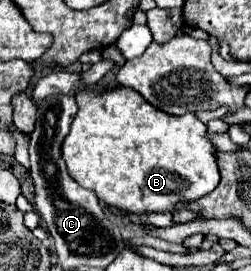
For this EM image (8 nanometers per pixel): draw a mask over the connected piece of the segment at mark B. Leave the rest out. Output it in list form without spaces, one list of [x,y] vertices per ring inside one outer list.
[[[118,88],[96,94],[92,90],[84,90],[76,94],[78,114],[70,126],[70,134],[64,140],[62,154],[70,176],[88,190],[94,190],[96,196],[108,206],[132,212],[174,212],[178,204],[196,202],[198,198],[212,192],[220,182],[216,146],[208,138],[208,128],[194,114],[172,116],[166,112],[158,112],[150,106],[136,90]]]

